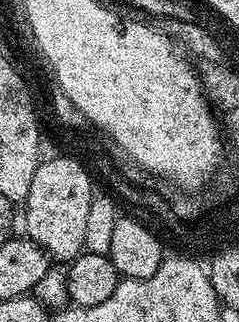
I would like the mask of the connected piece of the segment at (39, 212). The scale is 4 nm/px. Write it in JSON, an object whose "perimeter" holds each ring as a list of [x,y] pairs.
{"perimeter":[[[53,161],[40,169],[31,183],[32,194],[22,203],[22,225],[24,221],[28,228],[26,236],[49,258],[60,263],[71,263],[85,252],[86,218],[90,211],[88,179],[79,165],[72,164],[72,161]]]}

